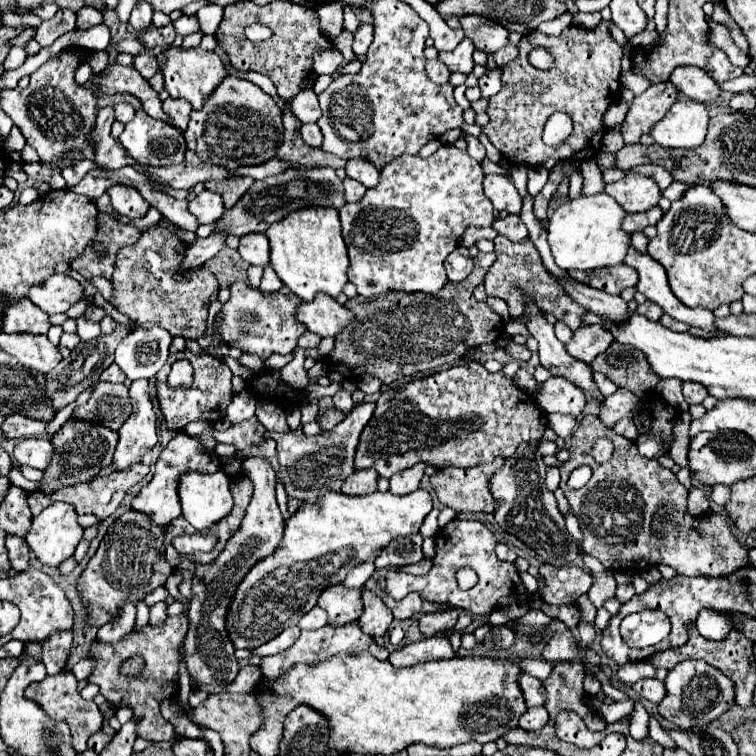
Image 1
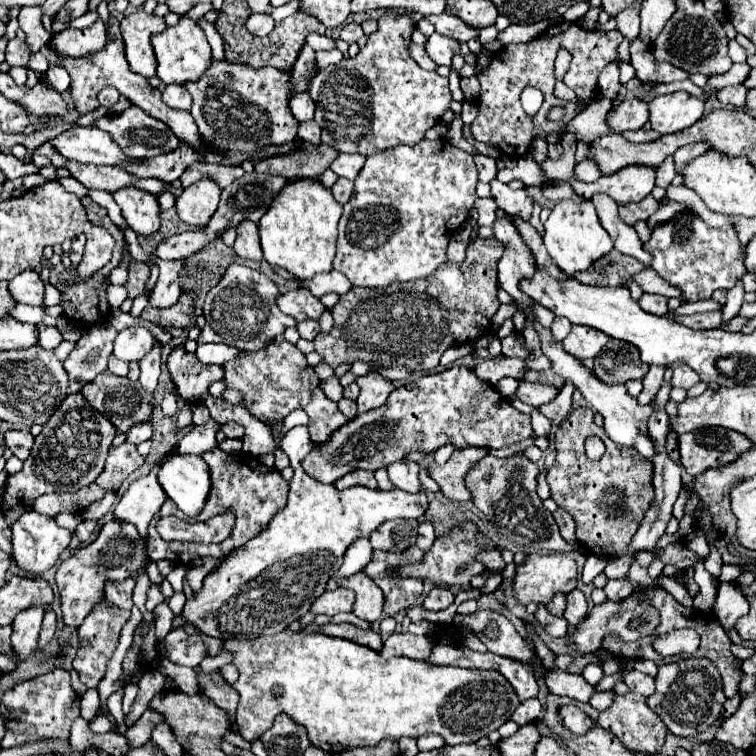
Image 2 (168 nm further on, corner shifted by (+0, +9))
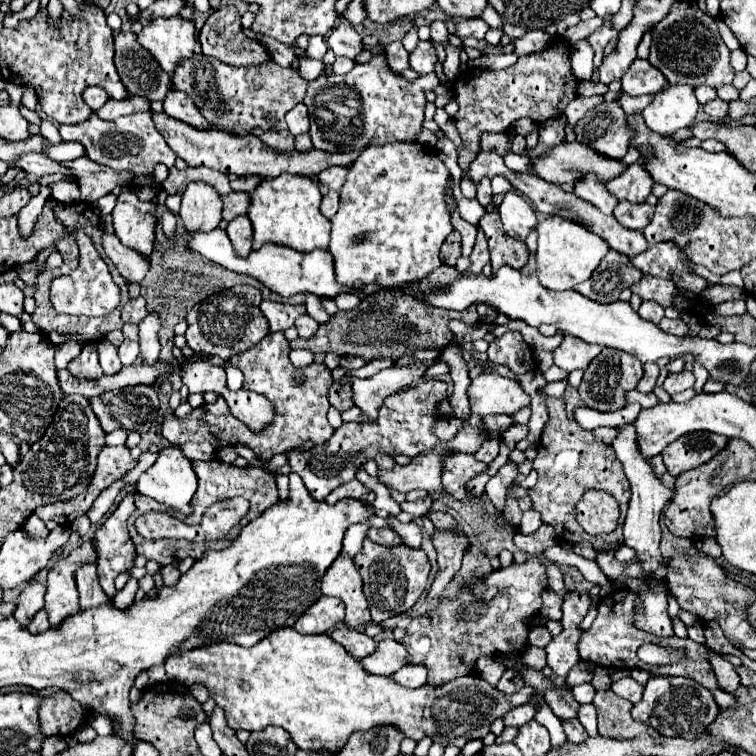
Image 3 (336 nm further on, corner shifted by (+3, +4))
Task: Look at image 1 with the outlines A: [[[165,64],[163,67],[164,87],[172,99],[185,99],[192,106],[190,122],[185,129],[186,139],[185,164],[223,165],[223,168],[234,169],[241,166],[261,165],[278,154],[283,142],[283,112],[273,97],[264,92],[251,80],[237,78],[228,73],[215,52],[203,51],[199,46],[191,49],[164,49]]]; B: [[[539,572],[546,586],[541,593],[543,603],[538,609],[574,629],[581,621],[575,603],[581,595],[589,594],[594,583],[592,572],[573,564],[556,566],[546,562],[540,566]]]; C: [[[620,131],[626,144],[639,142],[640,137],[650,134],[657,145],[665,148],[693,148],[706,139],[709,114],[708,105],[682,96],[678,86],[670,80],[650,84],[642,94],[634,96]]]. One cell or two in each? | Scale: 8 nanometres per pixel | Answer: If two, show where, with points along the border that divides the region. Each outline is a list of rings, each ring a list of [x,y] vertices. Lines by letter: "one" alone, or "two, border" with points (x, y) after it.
A: two, border (228, 73), (206, 98), (202, 108), (193, 110)
B: two, border (543, 602), (559, 604), (574, 604)
C: two, border (682, 96), (648, 130), (649, 133)

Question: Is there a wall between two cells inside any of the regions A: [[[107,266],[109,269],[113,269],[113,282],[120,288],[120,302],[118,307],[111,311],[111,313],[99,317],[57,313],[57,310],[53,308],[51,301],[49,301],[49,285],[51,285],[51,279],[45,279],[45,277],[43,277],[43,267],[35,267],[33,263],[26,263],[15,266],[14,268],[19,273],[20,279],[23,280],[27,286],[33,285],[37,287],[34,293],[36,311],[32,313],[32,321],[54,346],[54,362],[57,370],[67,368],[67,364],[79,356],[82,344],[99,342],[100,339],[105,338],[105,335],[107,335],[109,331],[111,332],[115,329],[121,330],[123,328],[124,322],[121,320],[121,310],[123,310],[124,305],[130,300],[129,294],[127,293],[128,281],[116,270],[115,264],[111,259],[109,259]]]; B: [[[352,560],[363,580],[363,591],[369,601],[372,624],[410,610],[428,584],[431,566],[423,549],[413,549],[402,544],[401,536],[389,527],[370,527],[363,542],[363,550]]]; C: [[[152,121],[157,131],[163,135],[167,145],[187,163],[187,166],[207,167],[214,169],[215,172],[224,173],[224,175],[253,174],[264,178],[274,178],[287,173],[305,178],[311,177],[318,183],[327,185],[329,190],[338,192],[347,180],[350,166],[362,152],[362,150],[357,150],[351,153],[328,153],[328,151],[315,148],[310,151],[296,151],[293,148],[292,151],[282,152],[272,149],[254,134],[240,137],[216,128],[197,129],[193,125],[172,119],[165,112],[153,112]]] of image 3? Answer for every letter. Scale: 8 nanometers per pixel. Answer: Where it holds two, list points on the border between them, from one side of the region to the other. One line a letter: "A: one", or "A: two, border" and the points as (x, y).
A: two, border (81, 344), (70, 339), (54, 346)
B: two, border (367, 538), (388, 547), (401, 544)
C: two, border (349, 166), (332, 165), (323, 169), (314, 178)

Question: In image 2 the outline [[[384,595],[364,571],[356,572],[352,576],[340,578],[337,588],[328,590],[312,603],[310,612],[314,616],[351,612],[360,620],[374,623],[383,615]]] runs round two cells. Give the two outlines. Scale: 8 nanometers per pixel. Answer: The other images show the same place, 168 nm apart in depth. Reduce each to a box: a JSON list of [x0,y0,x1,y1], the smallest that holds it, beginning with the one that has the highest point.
[[337,571,384,623],[309,587,355,616]]

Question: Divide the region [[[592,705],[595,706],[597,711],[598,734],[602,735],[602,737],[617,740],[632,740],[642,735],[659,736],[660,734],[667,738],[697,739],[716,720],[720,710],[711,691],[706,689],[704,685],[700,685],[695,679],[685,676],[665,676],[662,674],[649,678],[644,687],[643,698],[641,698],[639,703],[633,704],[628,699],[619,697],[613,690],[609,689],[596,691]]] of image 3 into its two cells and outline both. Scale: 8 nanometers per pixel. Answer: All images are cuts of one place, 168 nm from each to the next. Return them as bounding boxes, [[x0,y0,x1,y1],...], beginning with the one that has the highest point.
[[631,676,720,739],[592,690,659,740]]

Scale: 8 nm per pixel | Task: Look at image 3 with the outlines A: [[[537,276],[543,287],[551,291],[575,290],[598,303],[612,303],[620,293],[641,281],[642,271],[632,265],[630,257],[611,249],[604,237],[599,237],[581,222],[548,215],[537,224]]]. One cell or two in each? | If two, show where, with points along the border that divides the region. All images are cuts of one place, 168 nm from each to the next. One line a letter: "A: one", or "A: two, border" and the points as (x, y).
A: two, border (612, 250), (598, 263), (594, 271), (574, 289)

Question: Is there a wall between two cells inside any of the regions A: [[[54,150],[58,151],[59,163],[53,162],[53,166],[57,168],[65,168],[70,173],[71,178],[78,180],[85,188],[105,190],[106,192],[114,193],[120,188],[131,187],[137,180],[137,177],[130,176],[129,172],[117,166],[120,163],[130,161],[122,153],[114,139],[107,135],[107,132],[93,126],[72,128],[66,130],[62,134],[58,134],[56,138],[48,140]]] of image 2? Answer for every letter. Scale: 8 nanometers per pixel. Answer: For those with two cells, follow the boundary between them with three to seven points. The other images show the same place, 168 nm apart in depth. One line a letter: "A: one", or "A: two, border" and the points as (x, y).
A: two, border (60, 157), (63, 156), (81, 163), (116, 166)

